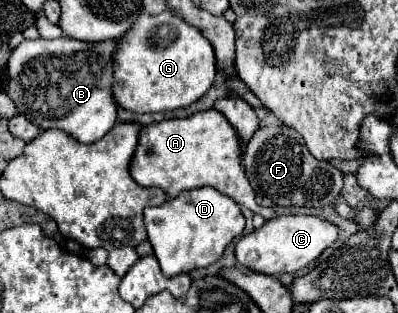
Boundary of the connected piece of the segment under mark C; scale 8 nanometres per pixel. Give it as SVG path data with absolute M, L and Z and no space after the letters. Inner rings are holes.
M285 215L269 219L261 229L245 235L235 245L235 257L243 267L251 271L279 277L281 273L295 273L313 263L325 249L335 245L339 227L311 215Z

